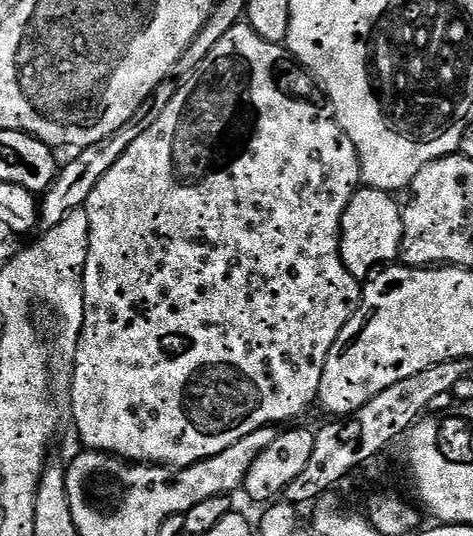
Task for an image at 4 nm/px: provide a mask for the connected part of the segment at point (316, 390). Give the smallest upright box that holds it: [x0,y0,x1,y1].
[72,23,361,467]

